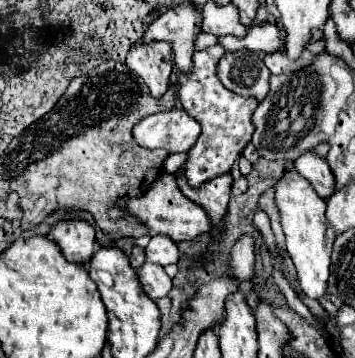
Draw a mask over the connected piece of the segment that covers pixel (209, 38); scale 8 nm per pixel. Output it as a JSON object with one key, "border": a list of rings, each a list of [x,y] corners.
{"border":[[[202,32],[200,36],[198,36],[195,45],[194,51],[205,50],[211,46],[214,46],[218,43],[218,37],[212,34],[207,34]]]}

